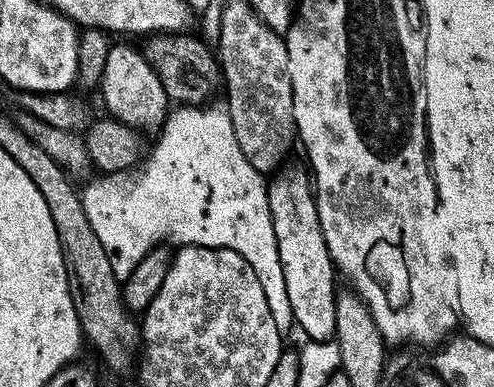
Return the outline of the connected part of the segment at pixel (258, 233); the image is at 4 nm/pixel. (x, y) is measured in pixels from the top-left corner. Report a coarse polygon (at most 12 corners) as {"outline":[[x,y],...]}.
{"outline":[[174,107],[121,196],[80,189],[122,282],[166,242],[235,250],[295,323],[266,177],[228,107]]}

